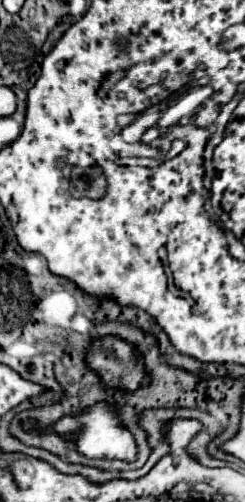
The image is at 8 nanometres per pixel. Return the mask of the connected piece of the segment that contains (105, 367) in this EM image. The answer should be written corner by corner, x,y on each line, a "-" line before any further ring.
112,336
94,342
88,352
88,364
98,370
104,384
114,390
134,390
140,382
146,382
142,362
134,356
134,348

